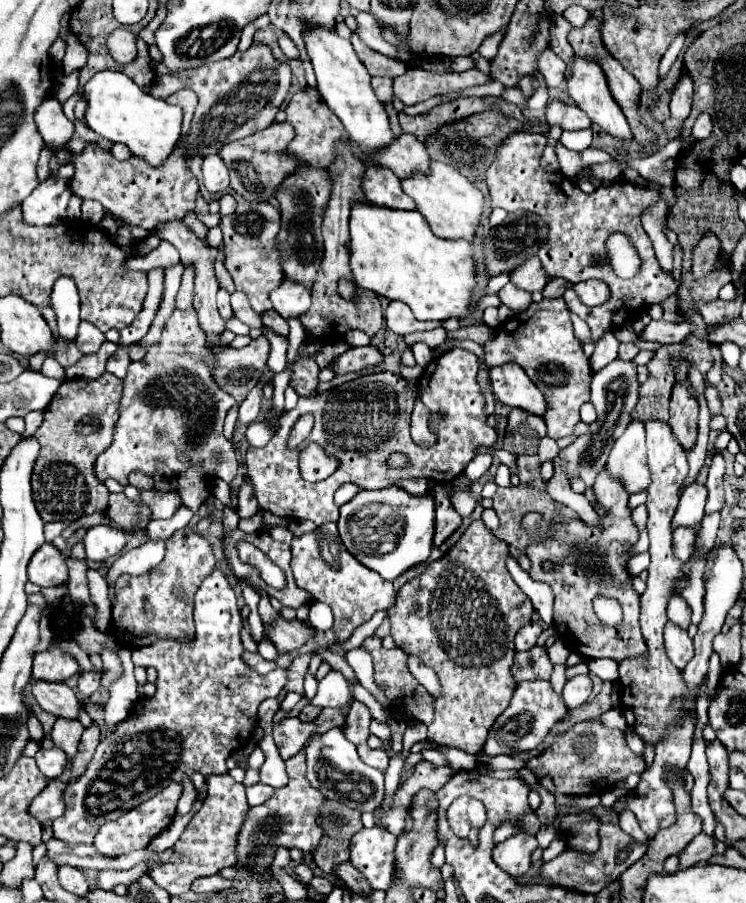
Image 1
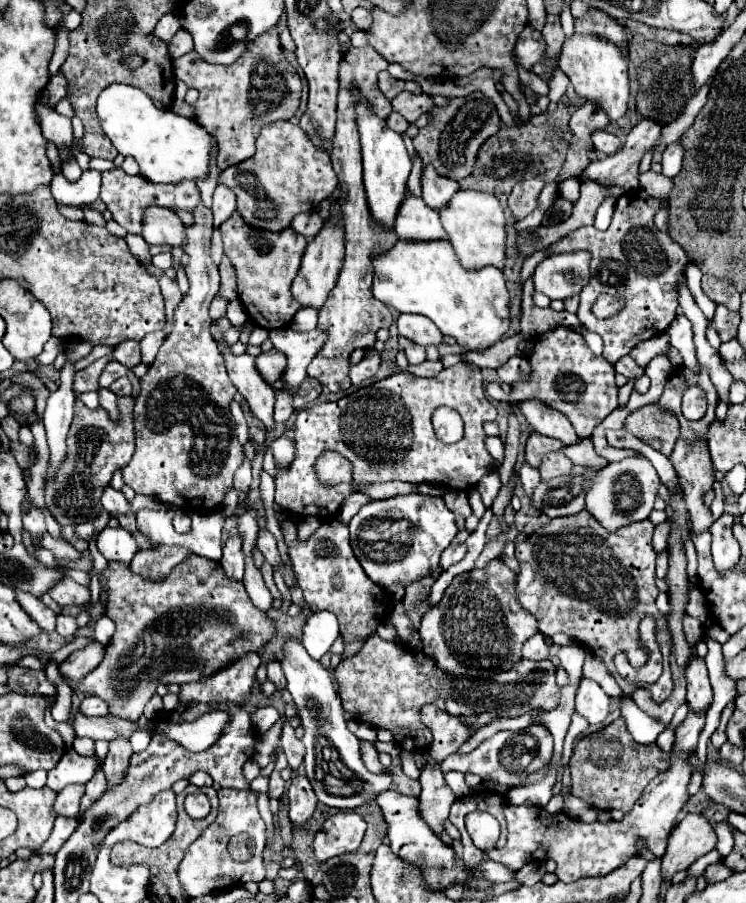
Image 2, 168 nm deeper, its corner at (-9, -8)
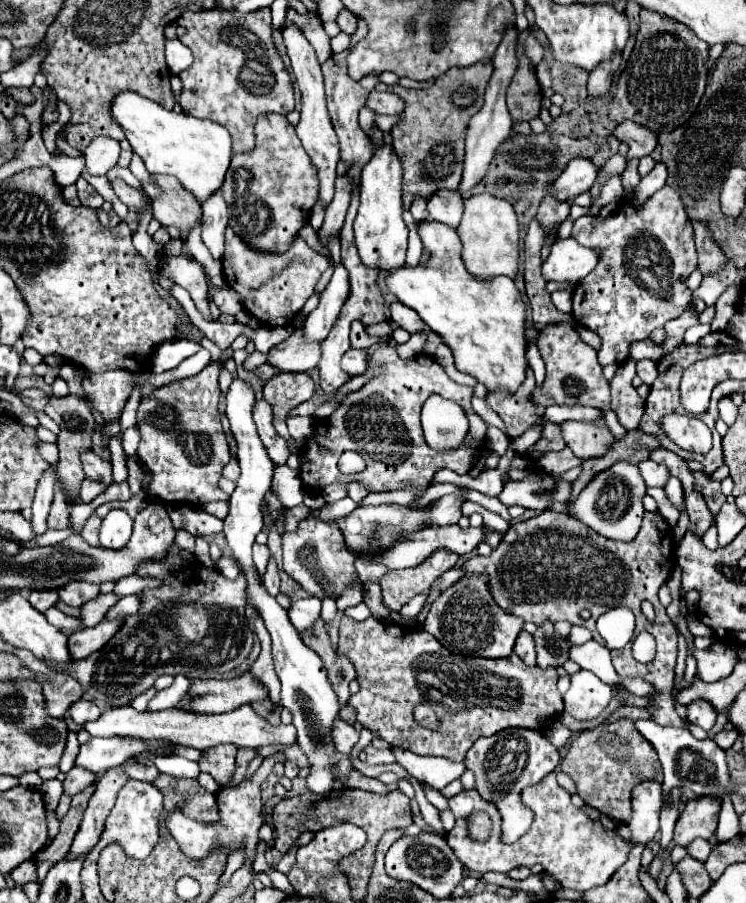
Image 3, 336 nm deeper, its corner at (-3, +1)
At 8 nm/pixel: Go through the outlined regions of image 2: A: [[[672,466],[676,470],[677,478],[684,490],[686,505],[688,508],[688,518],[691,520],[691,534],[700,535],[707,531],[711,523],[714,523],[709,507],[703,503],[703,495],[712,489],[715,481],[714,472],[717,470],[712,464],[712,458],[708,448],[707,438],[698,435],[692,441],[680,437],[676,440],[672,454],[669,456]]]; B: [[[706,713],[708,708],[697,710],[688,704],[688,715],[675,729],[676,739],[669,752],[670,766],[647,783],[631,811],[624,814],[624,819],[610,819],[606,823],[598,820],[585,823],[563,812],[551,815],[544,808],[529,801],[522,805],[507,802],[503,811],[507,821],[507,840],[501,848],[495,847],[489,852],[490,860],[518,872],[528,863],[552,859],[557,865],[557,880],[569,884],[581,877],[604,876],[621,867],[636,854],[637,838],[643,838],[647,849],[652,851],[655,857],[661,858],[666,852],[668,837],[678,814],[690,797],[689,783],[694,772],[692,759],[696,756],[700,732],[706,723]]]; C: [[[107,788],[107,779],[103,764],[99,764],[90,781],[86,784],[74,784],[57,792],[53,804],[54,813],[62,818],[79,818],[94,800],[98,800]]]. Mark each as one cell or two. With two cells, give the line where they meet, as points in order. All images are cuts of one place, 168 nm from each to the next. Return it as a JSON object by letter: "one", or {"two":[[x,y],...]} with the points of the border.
{"A":"one","B":"one","C":{"two":[[84,784],[84,791],[79,805],[80,814]]}}

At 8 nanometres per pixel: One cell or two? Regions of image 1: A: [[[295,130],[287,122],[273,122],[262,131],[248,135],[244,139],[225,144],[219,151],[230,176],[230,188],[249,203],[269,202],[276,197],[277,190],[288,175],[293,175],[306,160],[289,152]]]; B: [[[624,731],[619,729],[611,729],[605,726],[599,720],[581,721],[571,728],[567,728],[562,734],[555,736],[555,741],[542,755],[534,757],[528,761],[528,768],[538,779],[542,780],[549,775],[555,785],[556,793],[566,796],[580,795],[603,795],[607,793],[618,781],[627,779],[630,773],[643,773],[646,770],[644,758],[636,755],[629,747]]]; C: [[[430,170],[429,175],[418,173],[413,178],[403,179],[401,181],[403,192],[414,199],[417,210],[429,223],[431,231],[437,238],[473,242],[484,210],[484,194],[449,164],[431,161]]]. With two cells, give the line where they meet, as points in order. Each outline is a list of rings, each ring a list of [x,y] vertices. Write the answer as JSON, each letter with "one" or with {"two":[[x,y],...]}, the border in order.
{"A":"one","B":"one","C":"one"}

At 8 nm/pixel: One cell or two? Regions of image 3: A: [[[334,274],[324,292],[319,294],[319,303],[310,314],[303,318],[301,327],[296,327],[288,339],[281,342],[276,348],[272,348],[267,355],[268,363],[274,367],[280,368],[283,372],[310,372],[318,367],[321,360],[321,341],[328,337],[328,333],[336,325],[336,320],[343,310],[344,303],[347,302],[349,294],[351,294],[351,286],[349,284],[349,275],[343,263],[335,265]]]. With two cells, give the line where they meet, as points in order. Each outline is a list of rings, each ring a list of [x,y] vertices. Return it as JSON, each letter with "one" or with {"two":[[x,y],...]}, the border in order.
{"A":{"two":[[301,327],[303,336],[308,341],[320,342]]}}

